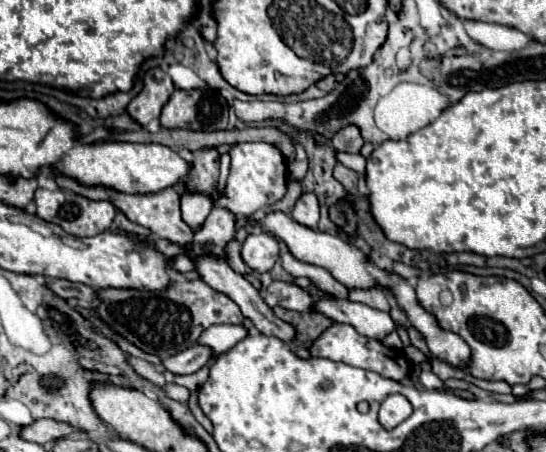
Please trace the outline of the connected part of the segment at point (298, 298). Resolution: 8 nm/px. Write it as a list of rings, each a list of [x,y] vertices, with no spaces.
[[[273,281],[265,293],[263,299],[269,307],[285,307],[285,309],[293,309],[299,313],[309,313],[313,311],[313,297],[309,291],[305,291],[303,287],[295,285],[295,283],[287,283],[287,281]]]

